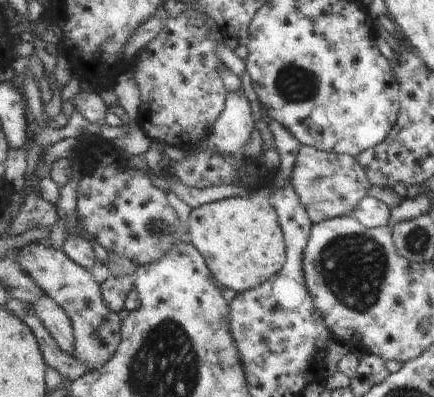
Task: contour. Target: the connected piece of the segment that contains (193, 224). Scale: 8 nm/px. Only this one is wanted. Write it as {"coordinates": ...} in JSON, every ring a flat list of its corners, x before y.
{"coordinates":[[266,182,252,187,249,196,231,197,192,209,187,219,189,240,205,257,215,278,223,286,242,293,267,282,284,270,288,262,288,248,277,209,273,206,271,190]]}

